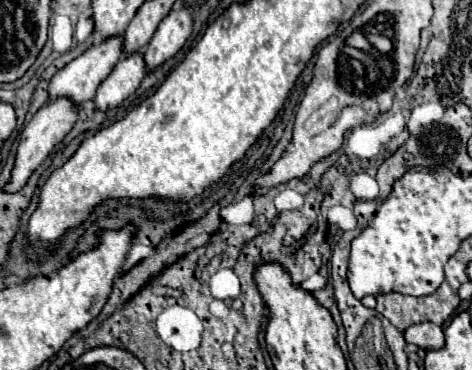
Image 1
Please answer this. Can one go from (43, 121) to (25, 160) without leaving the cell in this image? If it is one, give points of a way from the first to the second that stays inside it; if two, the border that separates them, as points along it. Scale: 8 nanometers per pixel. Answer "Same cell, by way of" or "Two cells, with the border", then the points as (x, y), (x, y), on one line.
Same cell, by way of (32, 141)

